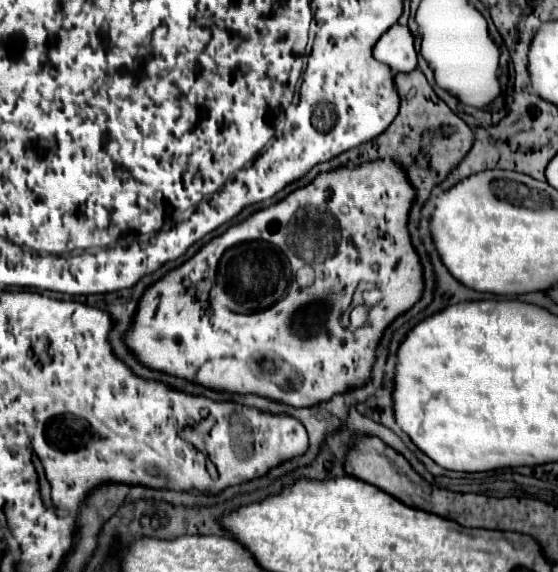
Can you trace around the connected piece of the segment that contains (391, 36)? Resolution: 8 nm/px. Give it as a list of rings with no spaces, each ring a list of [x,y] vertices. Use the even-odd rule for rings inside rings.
[[[391,26],[375,44],[373,56],[391,66],[393,72],[411,72],[417,68],[417,52],[413,46],[413,34],[409,26]]]

